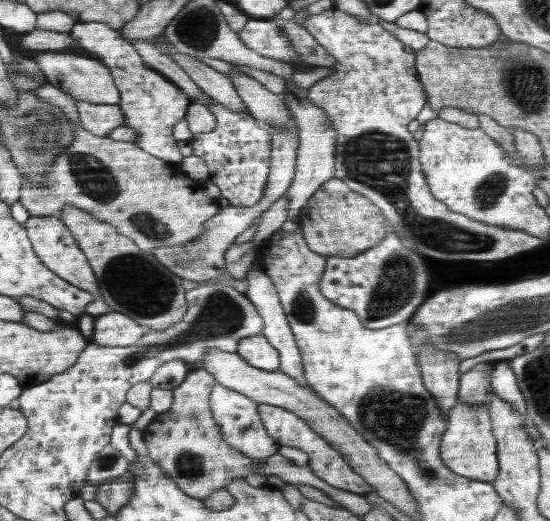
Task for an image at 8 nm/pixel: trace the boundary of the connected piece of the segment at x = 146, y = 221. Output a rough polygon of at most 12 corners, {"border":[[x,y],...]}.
{"border":[[35,92],[75,127],[22,175],[30,216],[79,207],[151,253],[206,230],[204,181],[134,143],[89,133],[74,97]]}

